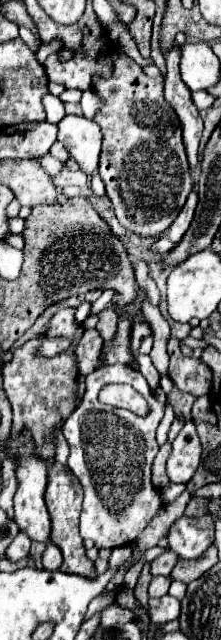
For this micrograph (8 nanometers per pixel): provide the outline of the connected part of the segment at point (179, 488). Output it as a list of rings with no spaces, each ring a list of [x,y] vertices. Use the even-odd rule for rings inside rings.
[[[174,483],[162,487],[162,489],[160,489],[160,493],[162,493],[162,501],[164,501],[164,503],[172,503],[184,489],[186,489],[186,485],[174,485]]]

